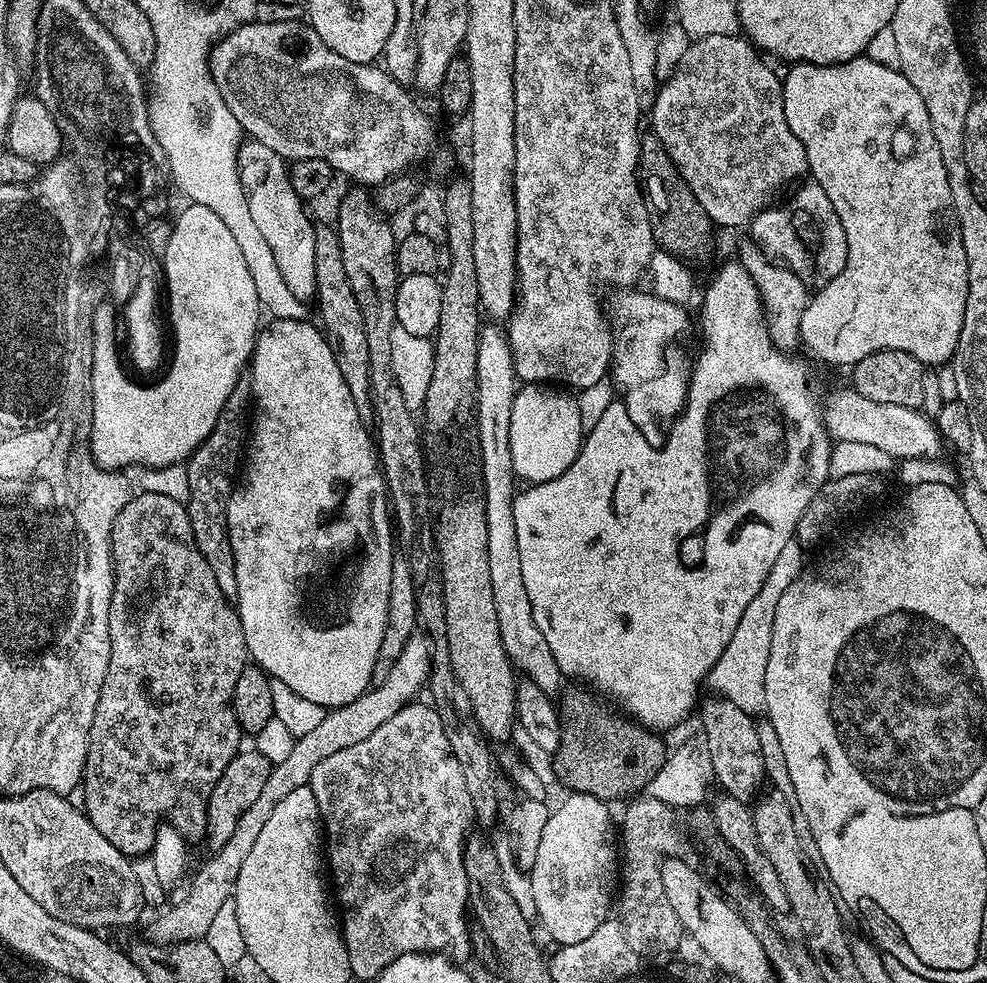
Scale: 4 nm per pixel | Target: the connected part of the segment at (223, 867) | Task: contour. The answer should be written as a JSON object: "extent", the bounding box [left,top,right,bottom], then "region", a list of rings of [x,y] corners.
{"extent":[147,634,432,946],"region":[[[413,634],[406,642],[406,646],[402,646],[402,654],[398,654],[390,674],[386,674],[386,682],[365,691],[364,695],[354,702],[326,711],[322,722],[310,734],[295,737],[293,750],[282,762],[271,765],[271,772],[262,794],[238,818],[238,826],[226,844],[209,855],[209,860],[197,870],[192,885],[187,885],[184,899],[175,901],[171,905],[173,908],[161,920],[156,920],[149,926],[147,939],[151,943],[171,946],[187,940],[205,939],[222,903],[233,898],[238,882],[238,870],[242,870],[242,862],[246,862],[250,849],[254,847],[262,826],[266,826],[274,806],[278,806],[278,802],[282,802],[282,798],[286,798],[290,790],[305,787],[311,781],[314,766],[318,766],[322,758],[330,758],[330,754],[338,754],[338,750],[346,750],[346,746],[354,746],[357,742],[370,738],[370,734],[374,734],[378,726],[390,722],[390,718],[394,718],[398,710],[402,710],[419,697],[416,695],[419,694],[420,687],[423,689],[429,683],[431,648],[432,645],[429,644],[426,635]]]}

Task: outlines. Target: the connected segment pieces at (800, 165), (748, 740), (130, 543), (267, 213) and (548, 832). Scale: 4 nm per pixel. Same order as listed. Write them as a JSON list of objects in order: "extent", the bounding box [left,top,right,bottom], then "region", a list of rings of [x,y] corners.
[{"extent":[650,34,808,228],"region":[[[712,34],[693,39],[688,45],[686,54],[682,54],[682,62],[678,62],[676,69],[670,74],[670,78],[659,85],[650,105],[650,111],[652,111],[651,131],[662,142],[662,146],[666,146],[666,154],[670,154],[674,166],[678,166],[682,178],[686,178],[690,190],[694,190],[694,198],[698,198],[702,210],[706,210],[706,214],[712,219],[713,225],[719,227],[720,224],[724,228],[740,228],[743,224],[745,227],[757,212],[765,211],[775,201],[772,199],[787,184],[793,183],[792,185],[795,185],[801,179],[799,176],[808,172],[806,150],[802,146],[802,142],[798,142],[798,138],[794,138],[794,130],[790,130],[790,126],[786,126],[784,85],[781,77],[778,72],[776,76],[775,70],[770,65],[763,64],[760,59],[762,59],[761,53],[740,34],[734,36]]]},{"extent":[698,698,766,802],"region":[[[723,698],[711,699],[708,701],[705,699],[699,705],[698,716],[700,712],[700,720],[704,723],[702,740],[710,754],[715,783],[718,788],[720,784],[721,793],[745,802],[755,801],[766,784],[762,754],[759,752],[759,740],[756,733],[757,721],[749,713],[738,710],[734,702]]]},{"extent":[82,491,250,858],"region":[[[141,491],[133,495],[132,499],[118,510],[118,518],[114,518],[112,527],[112,597],[110,598],[110,662],[108,673],[100,687],[100,701],[94,710],[94,722],[90,726],[88,735],[88,753],[84,763],[84,778],[82,793],[84,804],[82,811],[88,820],[110,842],[110,846],[117,848],[124,856],[129,858],[144,858],[151,853],[152,843],[156,837],[156,830],[162,818],[167,823],[174,825],[177,831],[189,842],[203,841],[207,830],[207,806],[213,786],[222,777],[226,766],[230,766],[236,753],[241,751],[242,731],[232,709],[232,695],[234,686],[237,685],[238,676],[249,663],[250,657],[246,638],[242,630],[240,615],[219,588],[218,579],[214,570],[207,564],[206,558],[201,554],[200,547],[190,526],[188,509],[181,501],[166,498],[166,494],[150,494]]]},{"extent":[236,138,317,302],"region":[[[251,138],[245,139],[236,153],[236,171],[240,174],[246,206],[250,206],[250,218],[254,218],[254,226],[262,230],[290,294],[294,294],[298,300],[308,302],[316,295],[314,238],[317,225],[305,201],[294,194],[288,170],[289,165],[284,157],[274,154],[270,146],[262,146],[262,142]]]},{"extent":[530,792,618,946],"region":[[[574,792],[565,795],[551,809],[549,814],[549,821],[543,827],[542,842],[539,843],[537,858],[534,861],[534,866],[530,871],[532,878],[532,889],[536,892],[536,905],[538,906],[538,920],[539,923],[544,923],[544,928],[557,941],[557,945],[563,946],[566,944],[577,944],[586,938],[590,938],[590,934],[594,934],[594,930],[598,930],[598,926],[602,926],[602,922],[609,919],[611,910],[614,908],[614,893],[618,888],[618,844],[612,841],[612,816],[608,813],[609,805],[605,801],[587,796],[581,792]]]}]

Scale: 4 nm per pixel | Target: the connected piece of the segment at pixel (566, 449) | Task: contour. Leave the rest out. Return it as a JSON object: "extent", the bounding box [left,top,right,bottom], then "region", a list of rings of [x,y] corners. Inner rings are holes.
{"extent":[510,384,585,485],"region":[[[524,384],[517,391],[514,408],[510,410],[510,458],[514,462],[514,470],[521,481],[528,480],[524,482],[533,485],[558,478],[580,453],[580,446],[584,443],[585,435],[584,419],[578,410],[578,399],[575,395],[559,387],[543,384]]]}

